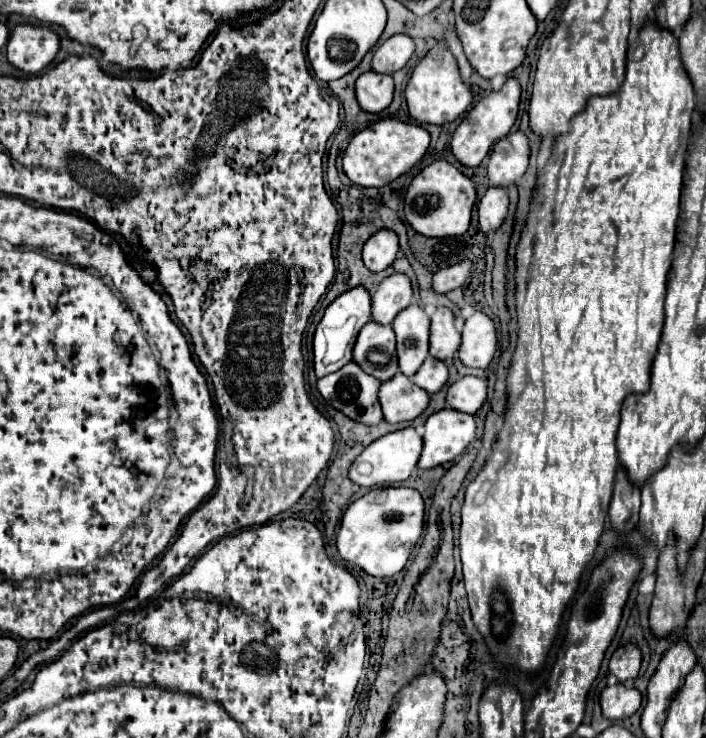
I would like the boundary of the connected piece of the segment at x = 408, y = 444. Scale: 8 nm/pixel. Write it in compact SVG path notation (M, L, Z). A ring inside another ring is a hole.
M413 426L397 430L397 432L391 432L387 436L381 436L379 440L375 440L375 444L369 444L357 456L357 460L353 462L353 466L349 470L349 478L357 486L365 486L365 488L391 486L395 482L403 482L417 468L421 452L423 452L423 438L417 434L417 430Z

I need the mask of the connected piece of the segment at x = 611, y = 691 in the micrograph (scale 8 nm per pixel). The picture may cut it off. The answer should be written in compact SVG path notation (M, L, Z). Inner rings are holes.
M613 684L601 692L599 704L607 720L625 720L641 708L641 694L635 688Z

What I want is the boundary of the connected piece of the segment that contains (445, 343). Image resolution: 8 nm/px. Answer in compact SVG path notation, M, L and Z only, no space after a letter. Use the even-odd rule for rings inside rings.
M437 308L431 316L431 348L429 354L437 360L451 358L461 346L461 334L455 328L455 314L449 308Z

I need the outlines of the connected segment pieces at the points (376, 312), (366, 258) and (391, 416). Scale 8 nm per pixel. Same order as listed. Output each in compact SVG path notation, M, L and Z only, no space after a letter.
M391 274L387 276L377 292L371 296L373 306L373 320L379 324L391 324L395 316L407 308L413 300L413 286L409 276L405 274Z
M381 228L363 246L363 262L369 270L379 272L385 270L397 258L397 252L399 252L397 234L393 230Z
M401 372L379 388L379 402L387 422L409 422L417 418L429 406L429 400L431 396Z

